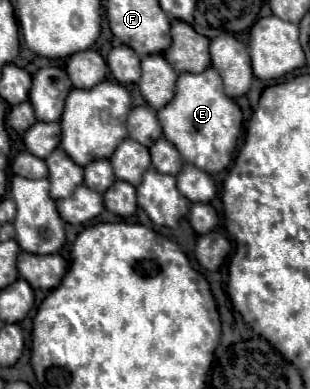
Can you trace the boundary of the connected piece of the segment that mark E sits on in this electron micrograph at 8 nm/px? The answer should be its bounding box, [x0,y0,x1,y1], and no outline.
[157,67,243,173]

